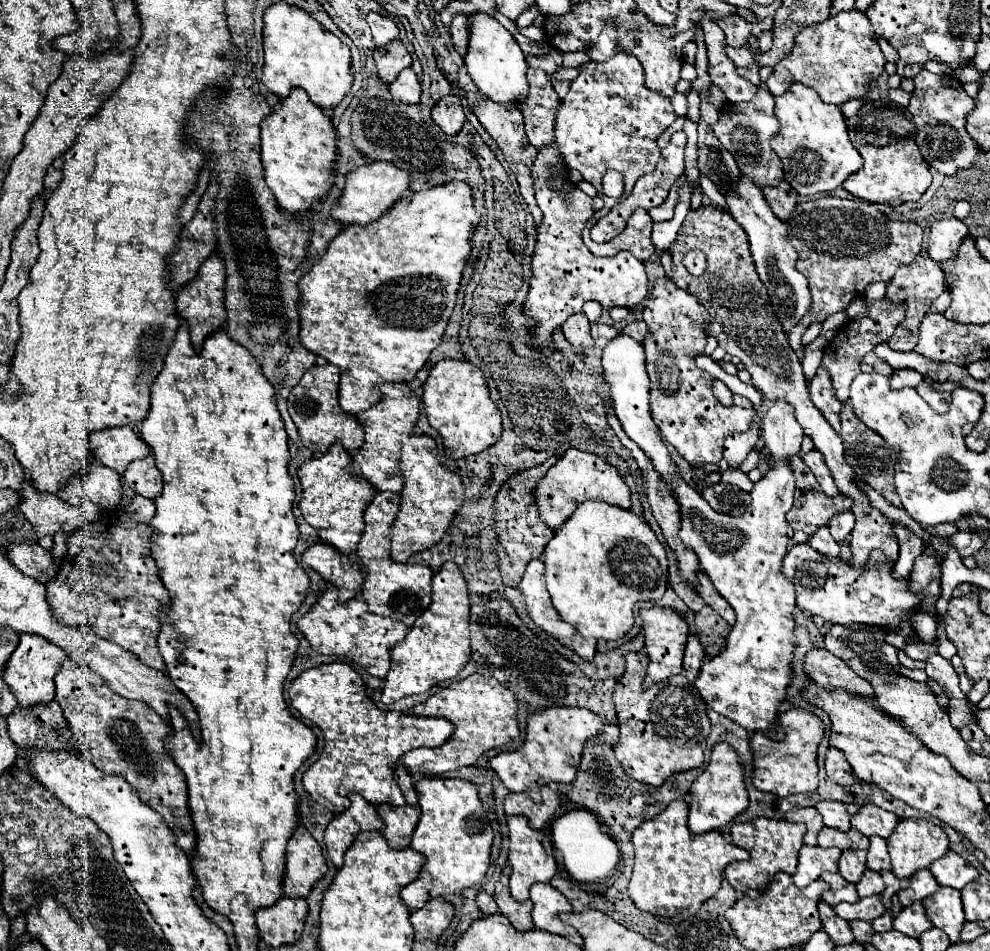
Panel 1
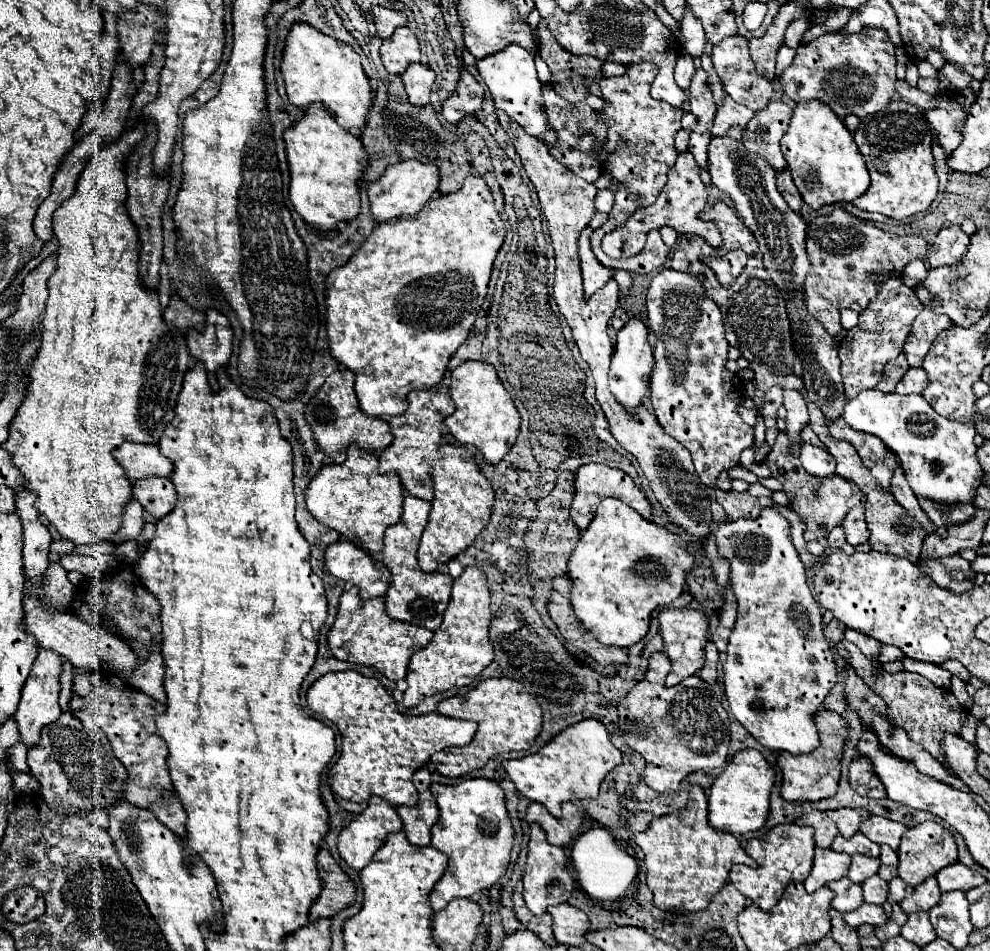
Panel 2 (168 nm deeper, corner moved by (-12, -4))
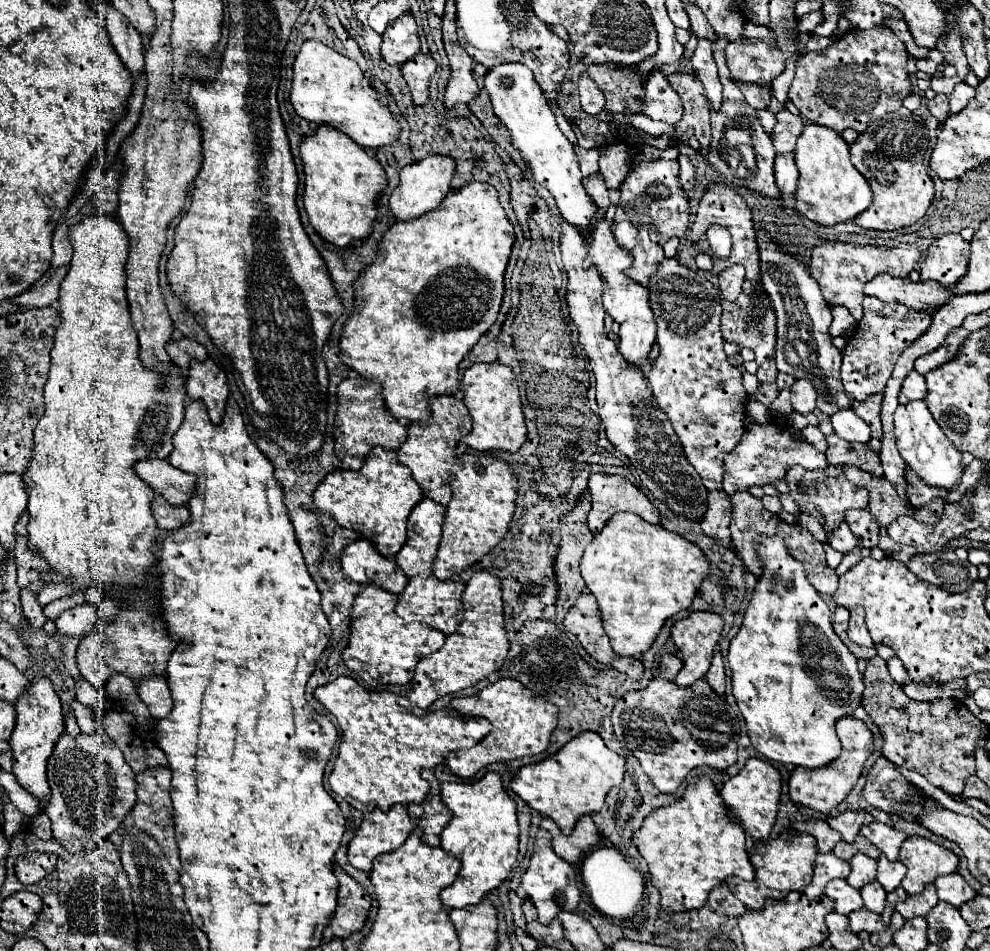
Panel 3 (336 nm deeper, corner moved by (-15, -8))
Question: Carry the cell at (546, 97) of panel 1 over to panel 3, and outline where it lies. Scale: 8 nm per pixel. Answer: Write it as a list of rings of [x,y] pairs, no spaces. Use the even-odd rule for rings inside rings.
[[[601,145],[601,147],[595,147],[595,149],[591,149],[591,151],[587,151],[587,149],[583,149],[583,147],[575,147],[575,153],[577,153],[577,157],[579,157],[581,171],[583,171],[585,177],[589,177],[589,175],[593,175],[593,173],[599,171],[597,159],[599,159],[599,155],[601,155],[601,151],[603,151],[605,147],[607,147],[607,145]]]

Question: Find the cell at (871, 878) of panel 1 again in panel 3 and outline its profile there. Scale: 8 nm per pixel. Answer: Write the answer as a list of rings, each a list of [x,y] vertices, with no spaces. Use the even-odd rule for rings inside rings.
[[[871,881],[867,883],[863,889],[861,889],[861,895],[863,895],[863,901],[865,901],[865,907],[873,913],[883,913],[885,909],[885,891],[881,887],[879,881]]]

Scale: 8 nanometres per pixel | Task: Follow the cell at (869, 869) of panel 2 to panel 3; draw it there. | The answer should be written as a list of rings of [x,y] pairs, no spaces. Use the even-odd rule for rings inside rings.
[[[857,853],[851,861],[851,873],[847,877],[847,883],[851,887],[857,887],[861,889],[863,885],[875,881],[875,875],[877,875],[877,861],[863,855],[863,853]]]

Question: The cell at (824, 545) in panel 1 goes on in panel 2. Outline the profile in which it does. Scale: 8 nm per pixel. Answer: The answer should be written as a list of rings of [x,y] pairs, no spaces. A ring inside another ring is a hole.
[[[834,527],[834,529],[828,533],[828,547],[830,547],[830,549],[842,549],[844,543],[846,543],[846,539],[844,539],[844,529],[842,529],[842,527]]]

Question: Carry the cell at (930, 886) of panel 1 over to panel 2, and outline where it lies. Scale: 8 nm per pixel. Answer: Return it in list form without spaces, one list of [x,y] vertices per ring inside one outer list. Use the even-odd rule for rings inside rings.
[[[928,877],[918,887],[914,887],[914,893],[908,895],[900,907],[904,913],[916,913],[916,911],[928,911],[940,901],[940,889],[936,883],[936,877]]]

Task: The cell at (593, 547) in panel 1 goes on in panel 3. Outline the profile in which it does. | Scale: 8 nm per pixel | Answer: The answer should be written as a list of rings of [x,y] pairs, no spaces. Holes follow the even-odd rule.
[[[615,513],[613,519],[607,521],[603,531],[589,543],[581,559],[581,575],[587,583],[587,589],[599,603],[603,627],[607,637],[611,639],[613,651],[617,655],[635,659],[641,659],[641,655],[653,645],[669,617],[691,607],[691,601],[697,595],[701,581],[707,577],[707,571],[709,561],[697,545],[677,533],[669,533],[661,525],[643,521],[635,513]]]

